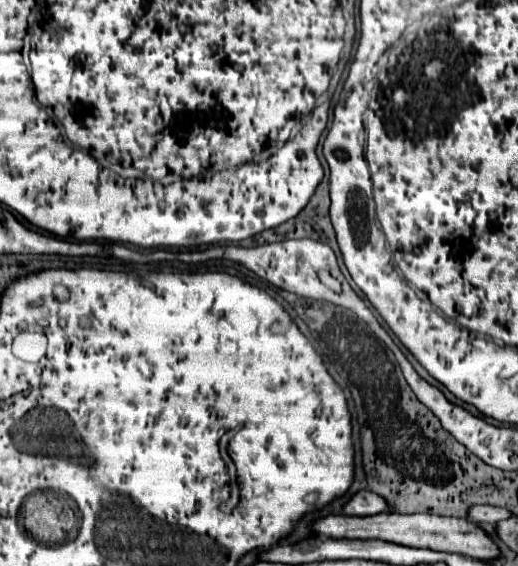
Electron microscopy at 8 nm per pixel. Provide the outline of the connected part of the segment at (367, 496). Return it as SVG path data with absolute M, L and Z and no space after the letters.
M359 491L357 495L351 497L351 501L345 505L343 511L345 515L367 517L375 513L391 513L391 507L387 507L387 501L373 491Z

